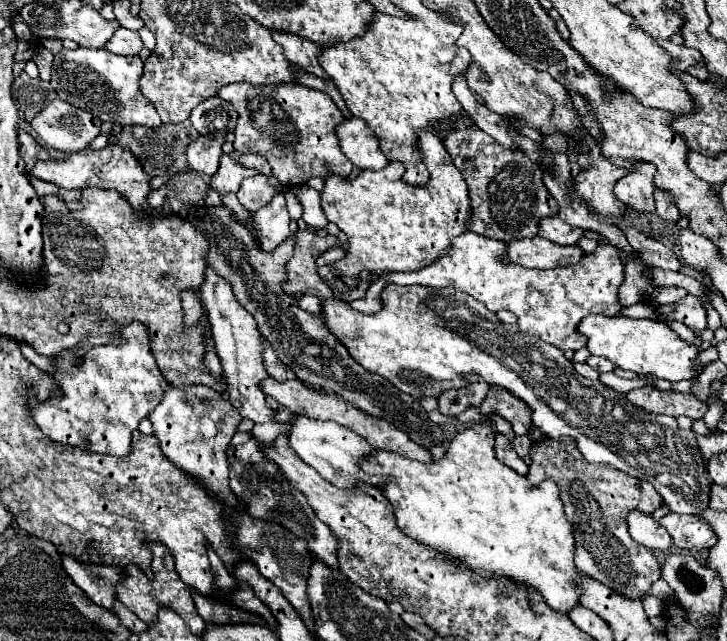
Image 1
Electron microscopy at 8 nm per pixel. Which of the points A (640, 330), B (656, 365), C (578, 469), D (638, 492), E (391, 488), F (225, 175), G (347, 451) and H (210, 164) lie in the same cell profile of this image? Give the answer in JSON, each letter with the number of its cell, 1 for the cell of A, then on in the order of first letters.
{"A":1,"B":1,"C":2,"D":2,"E":3,"F":4,"G":5,"H":6}

